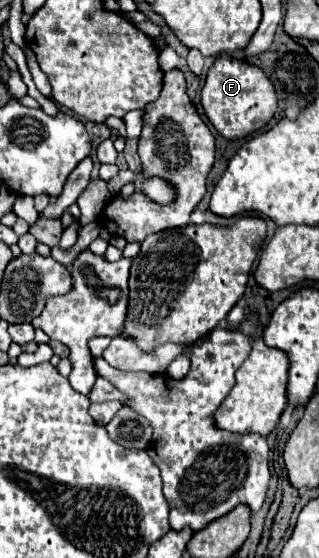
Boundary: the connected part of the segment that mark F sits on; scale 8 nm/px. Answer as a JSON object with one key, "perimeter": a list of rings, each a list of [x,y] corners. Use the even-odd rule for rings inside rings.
{"perimeter":[[[220,55],[208,71],[206,83],[202,87],[202,107],[214,129],[226,139],[242,139],[254,131],[264,129],[264,125],[276,113],[276,91],[272,81],[258,71],[256,65],[232,59],[230,55]]]}

